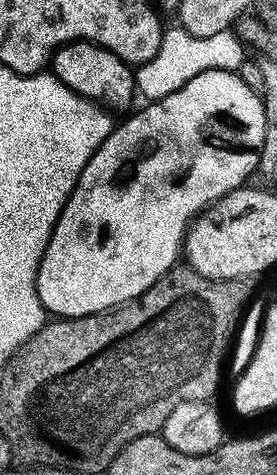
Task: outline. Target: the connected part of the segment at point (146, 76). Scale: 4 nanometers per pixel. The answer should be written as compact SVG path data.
M181 26L165 27L162 46L158 46L158 54L150 58L150 62L139 65L135 69L136 91L145 101L161 100L166 94L174 94L174 90L182 90L190 78L198 78L206 70L222 70L237 73L246 59L245 45L235 31L227 30L213 34L210 38L198 38Z

